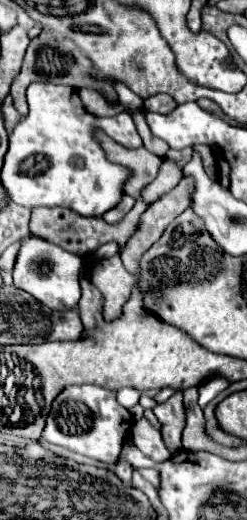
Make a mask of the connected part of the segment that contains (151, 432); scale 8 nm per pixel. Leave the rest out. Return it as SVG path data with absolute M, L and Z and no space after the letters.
M145 417L134 423L131 435L135 446L153 461L161 463L171 458L172 455L166 448L161 433L158 429L153 429Z

